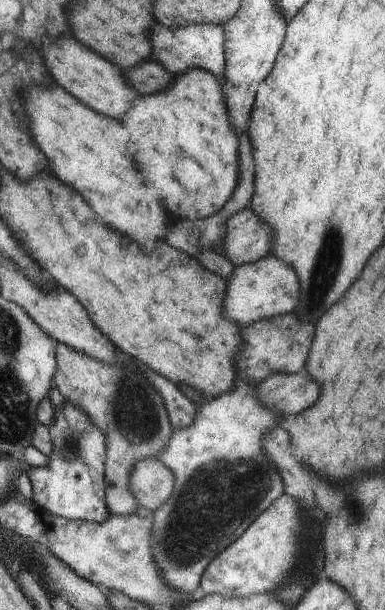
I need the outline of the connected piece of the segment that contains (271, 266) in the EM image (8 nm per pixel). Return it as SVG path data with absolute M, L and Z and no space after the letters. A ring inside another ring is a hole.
M267 254L254 263L234 266L225 282L223 316L241 324L240 327L264 318L291 313L299 300L300 286L295 271L273 254Z

